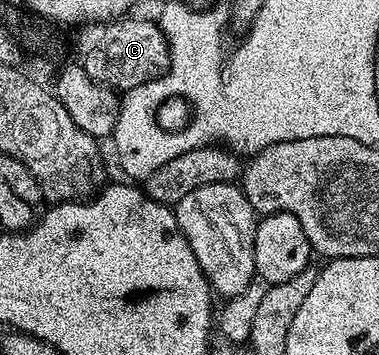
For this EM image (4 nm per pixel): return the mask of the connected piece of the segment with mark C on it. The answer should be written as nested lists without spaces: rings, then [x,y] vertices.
[[[125,16],[107,23],[101,29],[98,42],[85,51],[82,59],[84,71],[91,79],[122,92],[167,74],[171,66],[168,42],[159,23],[153,19],[150,21],[132,17]]]

